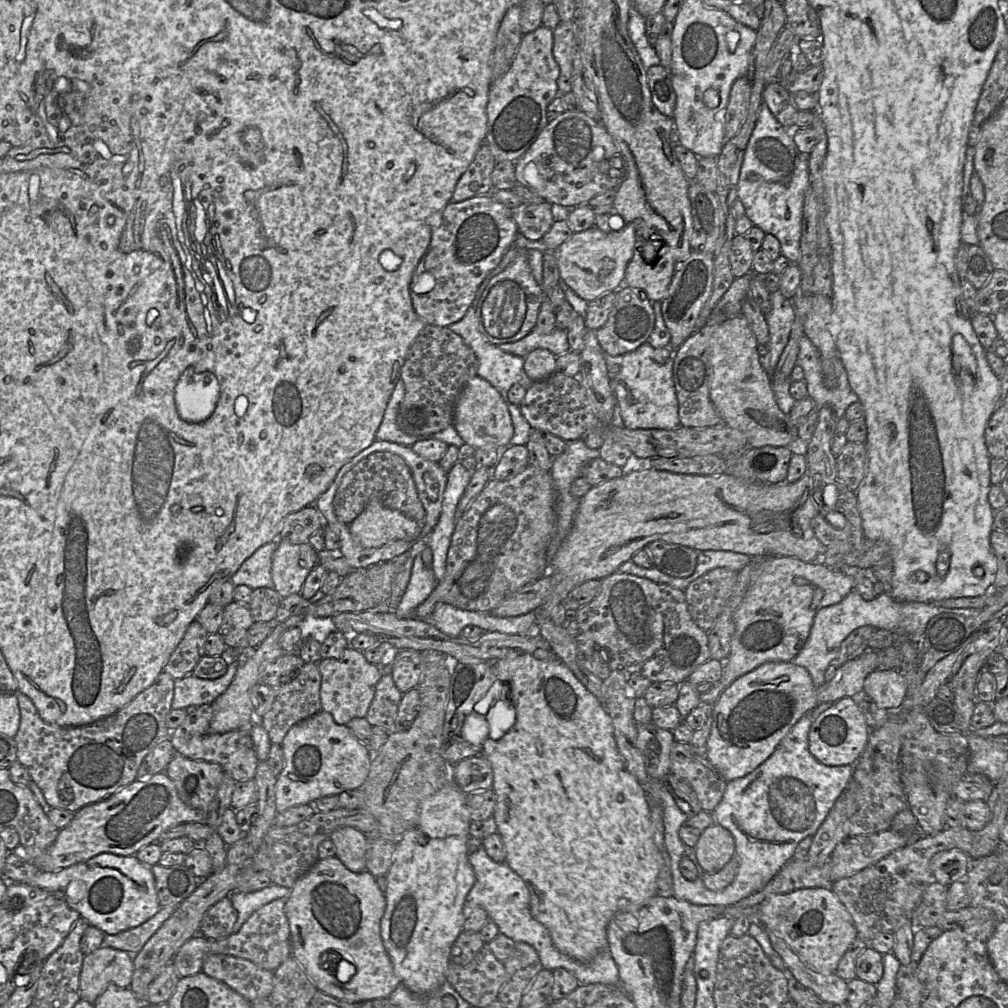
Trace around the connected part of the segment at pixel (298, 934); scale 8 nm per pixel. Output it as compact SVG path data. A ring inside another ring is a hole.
M336 856L318 860L293 885L284 909L290 926L292 956L302 966L319 991L343 1002L358 1003L388 998L401 984L381 937L381 920L386 910L385 893L380 890L376 877L369 871L354 873ZM336 955L356 968L356 973L347 983L339 982L335 975L325 968L326 959Z

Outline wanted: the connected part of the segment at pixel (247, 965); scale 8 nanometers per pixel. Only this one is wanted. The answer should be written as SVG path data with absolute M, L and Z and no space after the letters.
M231 955L206 956L202 972L242 995L247 1001L269 998L274 987L274 972Z

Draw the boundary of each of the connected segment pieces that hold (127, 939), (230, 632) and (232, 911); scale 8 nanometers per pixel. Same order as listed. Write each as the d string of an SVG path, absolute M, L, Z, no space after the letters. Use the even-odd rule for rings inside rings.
M165 906L145 923L115 935L105 935L104 945L128 954L138 954L177 906Z
M232 601L224 607L223 620L218 634L228 648L238 650L244 655L249 653L245 652L245 643L248 630L253 623L248 605Z
M225 897L206 912L199 935L210 940L224 939L234 932L237 918L237 910L234 908L230 898Z

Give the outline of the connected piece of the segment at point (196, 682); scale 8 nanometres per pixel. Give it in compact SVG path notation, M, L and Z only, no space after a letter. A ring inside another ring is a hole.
M231 661L226 673L217 679L201 679L193 674L175 679L172 709L195 708L212 704L232 683L238 669L238 662Z

